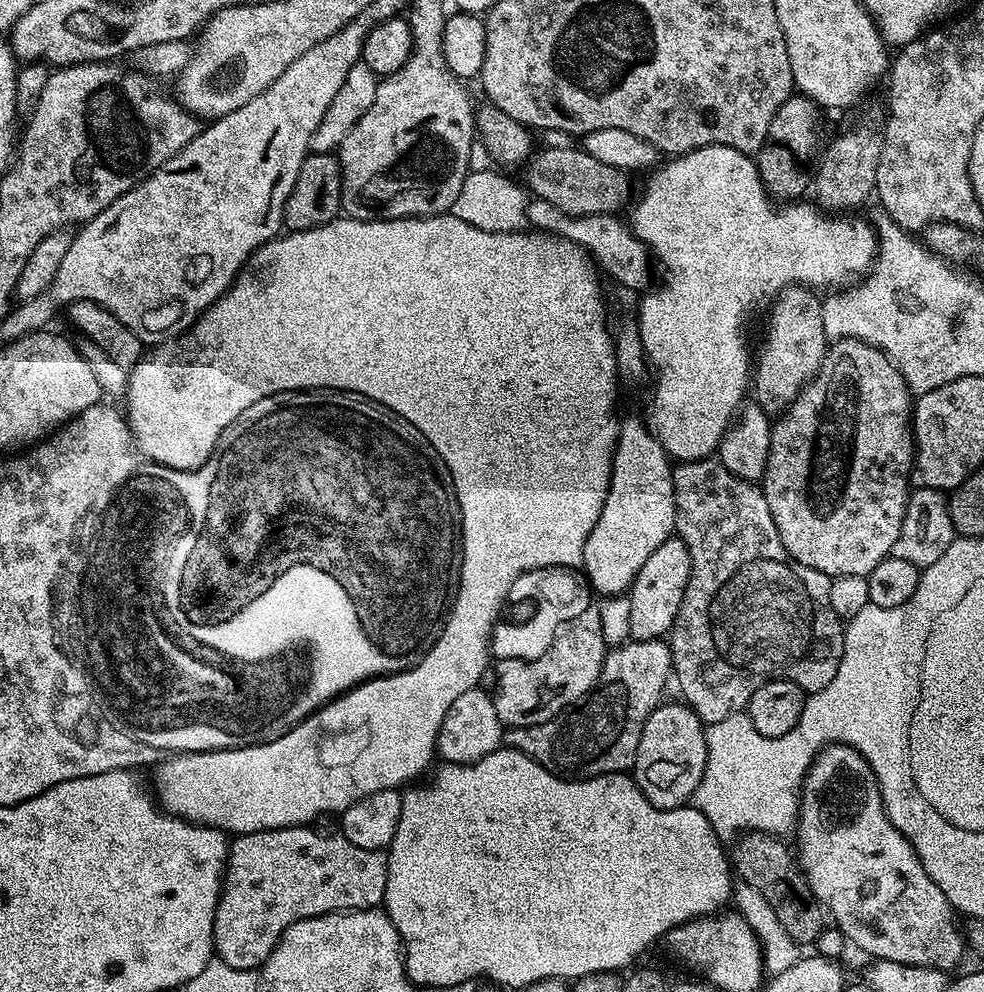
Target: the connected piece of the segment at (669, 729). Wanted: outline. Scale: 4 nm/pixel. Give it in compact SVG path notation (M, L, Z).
M683 702L661 703L652 711L650 718L646 718L646 722L642 726L642 738L638 742L634 779L636 785L642 790L642 794L646 794L646 798L655 808L685 807L696 793L696 787L702 778L708 757L704 729L705 725L696 717L696 711Z

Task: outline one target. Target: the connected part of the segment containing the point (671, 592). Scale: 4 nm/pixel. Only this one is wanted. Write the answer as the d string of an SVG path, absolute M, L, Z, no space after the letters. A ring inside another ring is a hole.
M669 538L642 562L642 570L632 579L627 593L630 602L629 637L633 640L658 640L672 631L678 610L682 606L682 594L686 594L686 582L690 578L690 554L679 538Z

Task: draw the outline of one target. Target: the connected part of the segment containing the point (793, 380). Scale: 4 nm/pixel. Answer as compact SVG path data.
M802 284L791 285L780 293L772 307L772 317L768 320L768 337L765 338L764 349L760 352L760 361L757 364L755 361L754 364L754 400L764 413L779 414L792 403L793 398L819 370L824 361L826 337L822 326L822 300L813 289Z

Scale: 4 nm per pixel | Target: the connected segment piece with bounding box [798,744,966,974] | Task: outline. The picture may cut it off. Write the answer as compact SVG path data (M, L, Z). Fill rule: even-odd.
M829 744L816 753L816 758L812 762L812 767L808 769L806 777L806 787L802 792L802 799L798 804L798 828L800 824L800 852L798 848L798 863L800 871L804 873L810 890L816 895L816 899L826 909L827 915L836 919L836 924L840 927L840 932L856 948L861 948L868 955L868 958L878 960L889 960L890 962L902 962L912 964L916 968L939 968L941 972L951 973L951 968L956 968L960 964L960 959L966 953L966 941L963 931L956 928L957 913L954 911L952 903L934 886L930 874L922 866L918 854L913 850L910 843L903 834L890 822L888 812L884 809L884 799L880 793L880 787L876 781L876 775L871 766L866 762L866 758L860 752L855 752L848 744Z

